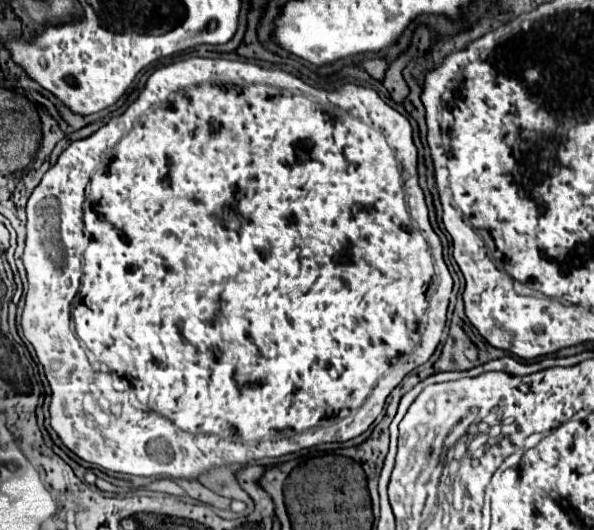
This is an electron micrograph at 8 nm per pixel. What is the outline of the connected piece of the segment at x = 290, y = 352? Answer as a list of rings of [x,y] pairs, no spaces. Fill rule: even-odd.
[[[189,56],[177,60],[172,65],[156,69],[148,77],[146,87],[140,93],[140,97],[122,115],[112,117],[94,135],[70,143],[64,149],[64,153],[58,157],[56,165],[52,165],[46,171],[40,185],[34,189],[34,193],[28,199],[28,205],[26,205],[28,233],[26,233],[26,249],[24,249],[24,257],[22,257],[24,267],[26,267],[26,275],[28,275],[28,293],[26,293],[24,313],[22,313],[22,333],[28,339],[28,343],[34,347],[36,357],[38,357],[40,365],[44,367],[44,375],[46,375],[48,385],[50,385],[50,425],[58,433],[62,443],[72,453],[76,453],[80,459],[84,459],[92,465],[98,465],[102,469],[114,471],[114,473],[126,473],[126,475],[138,475],[138,477],[150,477],[150,479],[158,479],[158,477],[196,479],[200,473],[208,471],[210,467],[245,466],[262,459],[262,457],[282,457],[282,455],[296,453],[296,451],[320,445],[320,443],[340,443],[340,441],[350,441],[350,439],[362,435],[372,425],[372,421],[380,415],[380,411],[384,409],[384,401],[386,401],[388,393],[412,369],[424,365],[432,357],[432,353],[436,351],[436,347],[440,343],[442,329],[447,323],[446,315],[450,291],[452,291],[452,277],[450,277],[450,271],[444,263],[441,240],[430,223],[429,211],[426,211],[426,203],[424,203],[424,193],[418,187],[418,175],[416,175],[418,153],[416,153],[416,145],[412,138],[413,130],[408,118],[398,113],[396,109],[392,109],[390,105],[386,105],[372,87],[360,87],[360,85],[346,83],[340,89],[325,90],[310,86],[299,77],[292,73],[286,73],[279,67],[264,69],[256,63],[243,59],[209,59]],[[382,367],[386,367],[386,371],[390,371],[390,373],[380,373]]]

